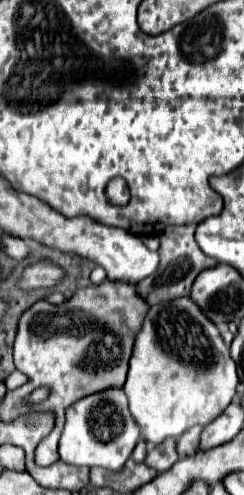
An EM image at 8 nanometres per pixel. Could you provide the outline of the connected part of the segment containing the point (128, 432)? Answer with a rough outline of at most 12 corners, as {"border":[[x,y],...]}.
{"border":[[122,390],[66,410],[60,460],[118,472],[140,430]]}

